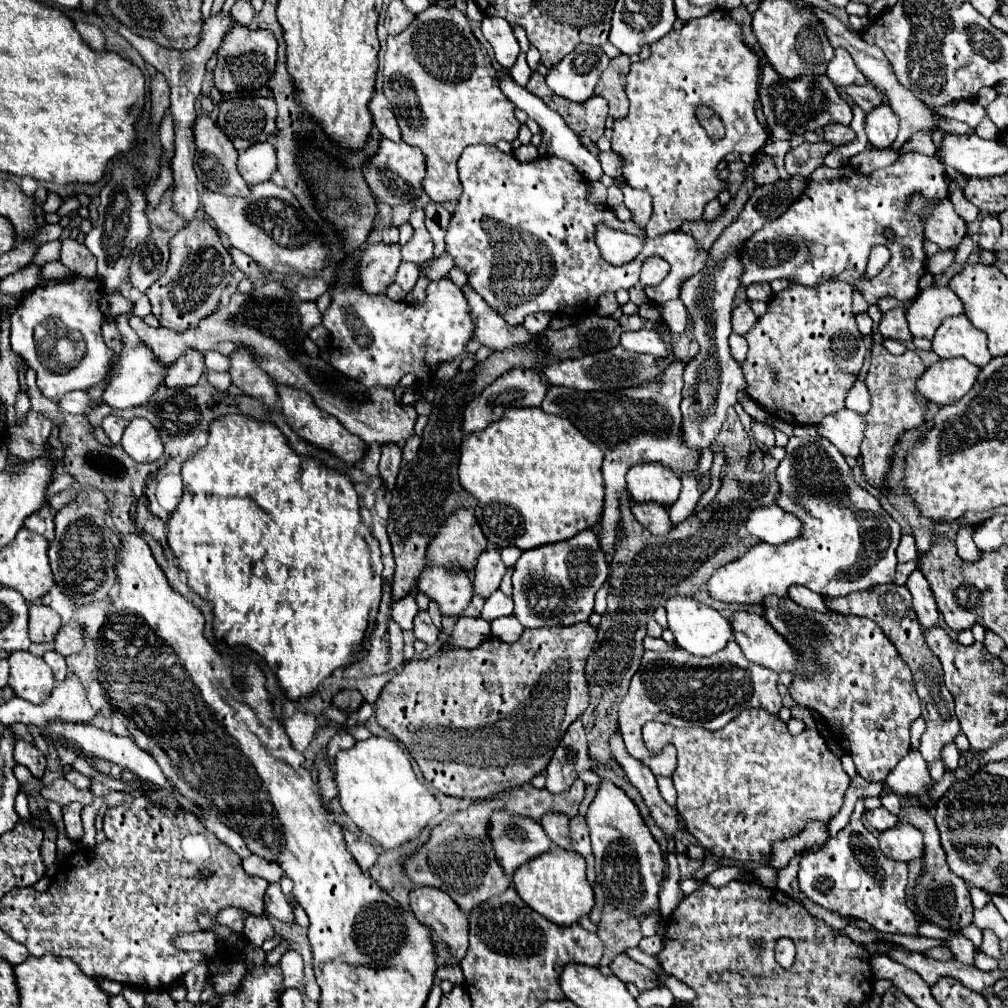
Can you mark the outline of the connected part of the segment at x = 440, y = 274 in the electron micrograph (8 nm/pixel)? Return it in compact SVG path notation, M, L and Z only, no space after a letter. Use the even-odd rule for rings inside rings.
M442 253L440 257L434 257L434 259L430 259L430 261L424 263L424 275L426 275L426 279L430 279L430 281L444 279L452 267L454 267L452 257L450 257L448 253Z

